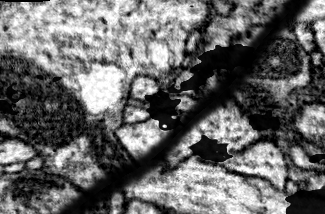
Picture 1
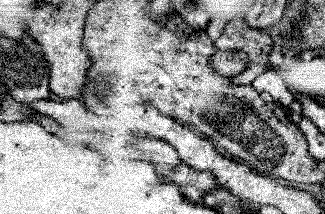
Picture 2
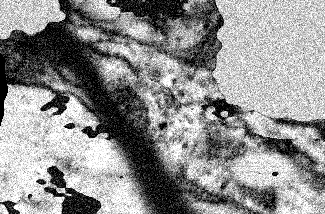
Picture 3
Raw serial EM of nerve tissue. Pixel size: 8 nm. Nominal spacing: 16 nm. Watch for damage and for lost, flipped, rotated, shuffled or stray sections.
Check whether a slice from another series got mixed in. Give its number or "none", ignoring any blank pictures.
1

